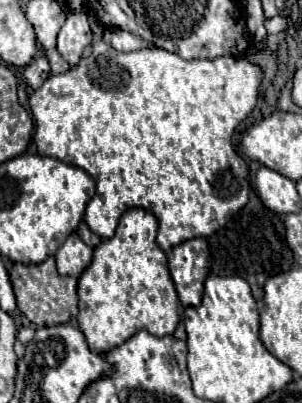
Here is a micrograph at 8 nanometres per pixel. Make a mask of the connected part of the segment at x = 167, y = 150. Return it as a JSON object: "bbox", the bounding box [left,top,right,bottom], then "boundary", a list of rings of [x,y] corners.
{"bbox":[29,37,263,253],"boundary":[[[97,37],[93,41],[93,51],[89,57],[83,57],[73,71],[49,75],[49,79],[37,91],[33,91],[33,95],[29,97],[31,113],[35,119],[37,151],[39,151],[39,155],[55,157],[67,165],[79,167],[95,179],[97,195],[87,203],[87,211],[85,211],[85,223],[89,225],[89,229],[93,233],[97,233],[101,239],[113,237],[117,223],[119,223],[119,217],[125,213],[125,209],[143,207],[157,217],[157,221],[159,221],[159,247],[167,253],[169,249],[173,249],[175,245],[179,245],[183,241],[189,241],[195,237],[211,237],[215,231],[219,231],[227,223],[227,217],[231,217],[233,213],[237,213],[239,209],[243,209],[247,205],[247,201],[249,201],[249,169],[247,169],[247,163],[243,161],[243,157],[233,147],[233,133],[235,133],[237,125],[243,119],[247,119],[251,115],[251,111],[255,109],[257,99],[259,99],[261,79],[263,79],[263,69],[257,63],[251,63],[245,55],[217,57],[211,61],[209,59],[185,61],[177,53],[171,53],[165,49],[137,49],[137,51],[129,51],[129,53],[117,53],[113,47],[105,45]]]}

